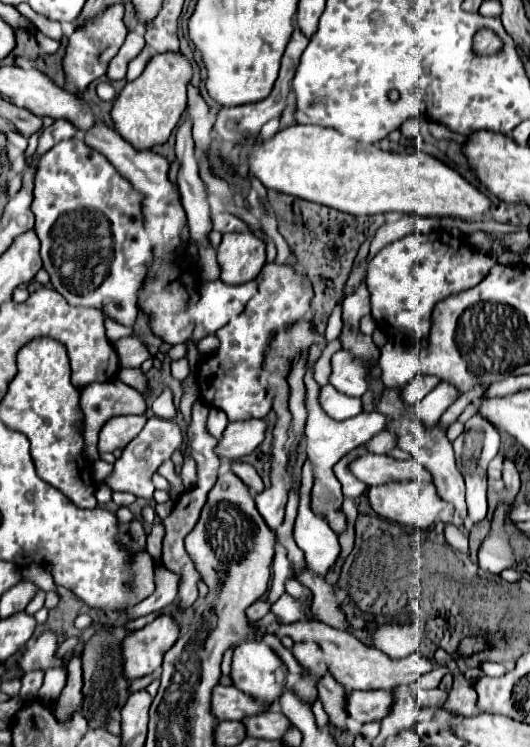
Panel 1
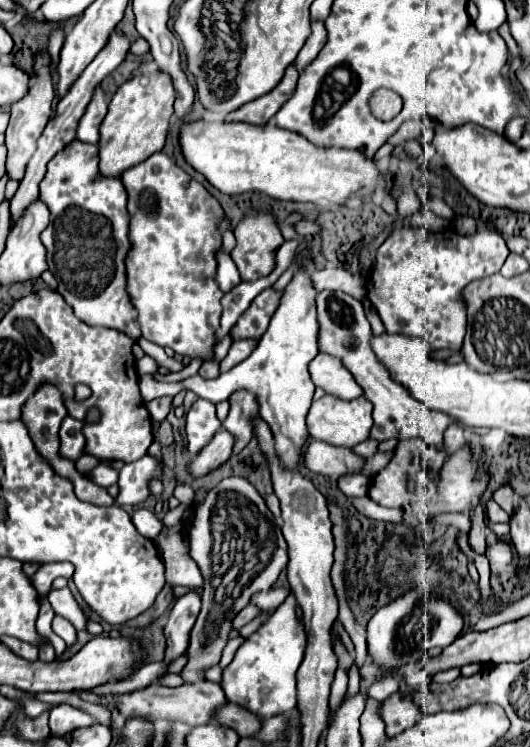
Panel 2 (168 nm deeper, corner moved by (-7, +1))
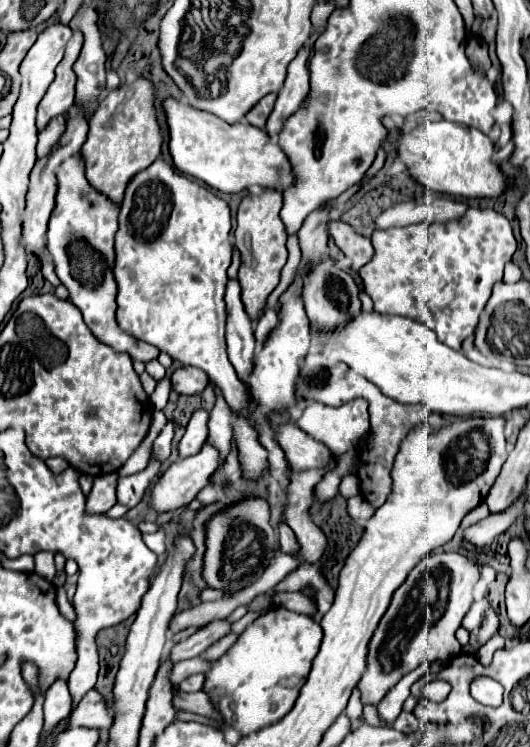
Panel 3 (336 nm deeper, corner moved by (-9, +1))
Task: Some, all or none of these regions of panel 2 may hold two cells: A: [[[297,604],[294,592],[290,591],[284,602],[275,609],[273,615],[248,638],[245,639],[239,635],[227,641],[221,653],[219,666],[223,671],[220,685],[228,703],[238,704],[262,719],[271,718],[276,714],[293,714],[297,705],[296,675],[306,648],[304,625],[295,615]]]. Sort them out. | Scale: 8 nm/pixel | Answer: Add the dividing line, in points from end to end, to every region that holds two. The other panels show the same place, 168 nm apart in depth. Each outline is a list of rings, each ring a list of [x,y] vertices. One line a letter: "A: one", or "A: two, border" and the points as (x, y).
A: two, border (245, 639), (233, 655), (223, 670)

